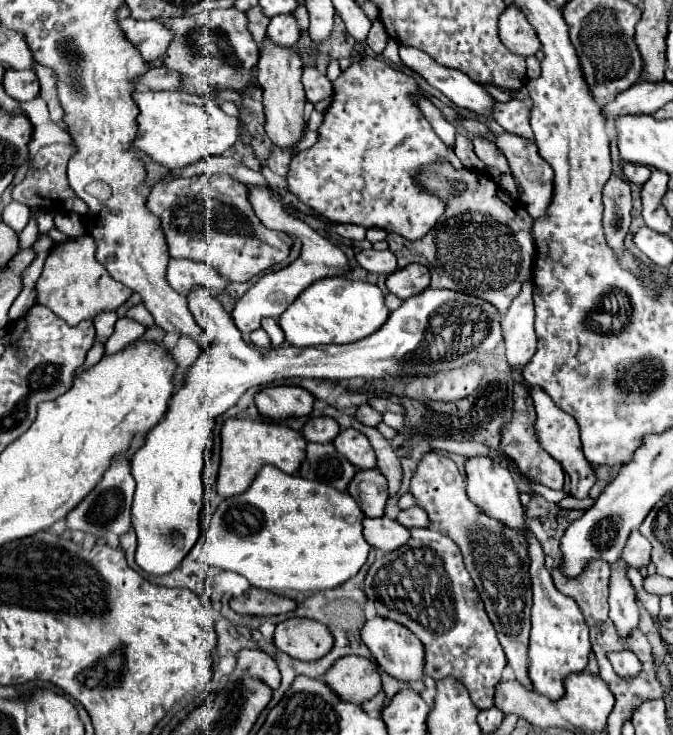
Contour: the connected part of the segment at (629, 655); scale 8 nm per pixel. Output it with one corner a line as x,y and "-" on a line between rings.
624,649
624,651
610,651
608,659
610,659
614,671
616,671
622,679
632,679
632,677
638,675
638,671
642,669
640,659
638,659
632,651
628,651
628,649

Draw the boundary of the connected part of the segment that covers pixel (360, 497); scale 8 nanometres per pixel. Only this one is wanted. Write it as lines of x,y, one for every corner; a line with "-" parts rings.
358,469
348,493
356,499
366,517
382,517
388,501
386,477
378,469

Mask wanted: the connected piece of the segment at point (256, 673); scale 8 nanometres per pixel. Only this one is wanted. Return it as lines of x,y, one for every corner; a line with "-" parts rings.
260,649
240,650
235,670
232,672
234,675
252,677
265,682
270,687
270,691
275,690
281,682
281,674
276,661

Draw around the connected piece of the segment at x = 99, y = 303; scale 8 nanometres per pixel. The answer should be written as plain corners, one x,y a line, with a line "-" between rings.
90,235
54,245
50,249
50,255
46,257
44,271
36,281
36,303
52,309
70,327
78,325
84,319
94,319
100,311
114,311
132,295
132,291
124,283
118,283
96,261
94,251
96,245

